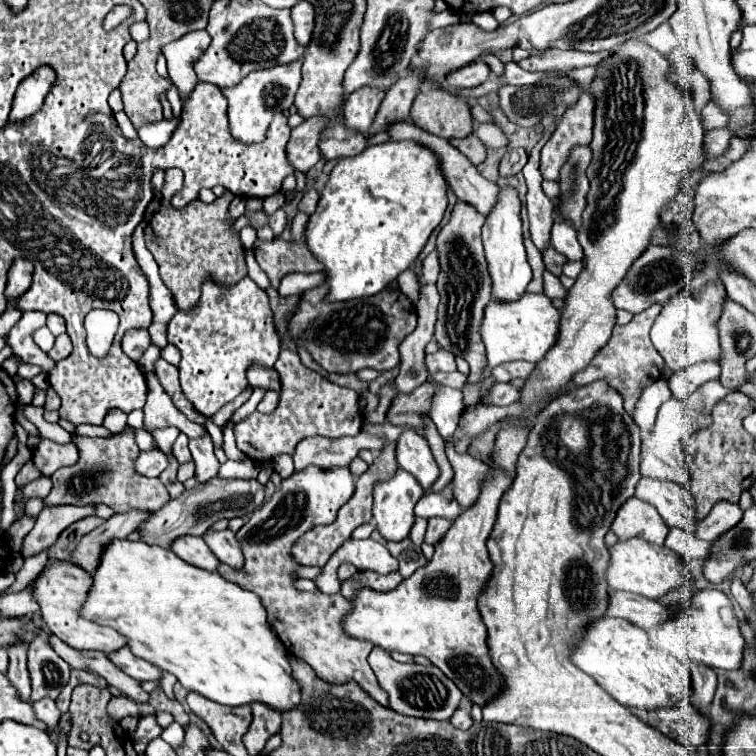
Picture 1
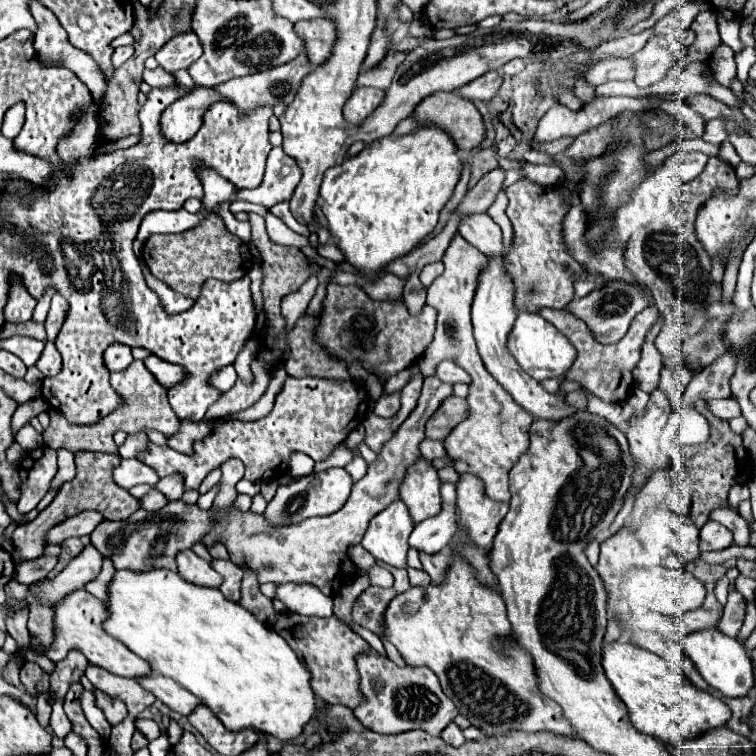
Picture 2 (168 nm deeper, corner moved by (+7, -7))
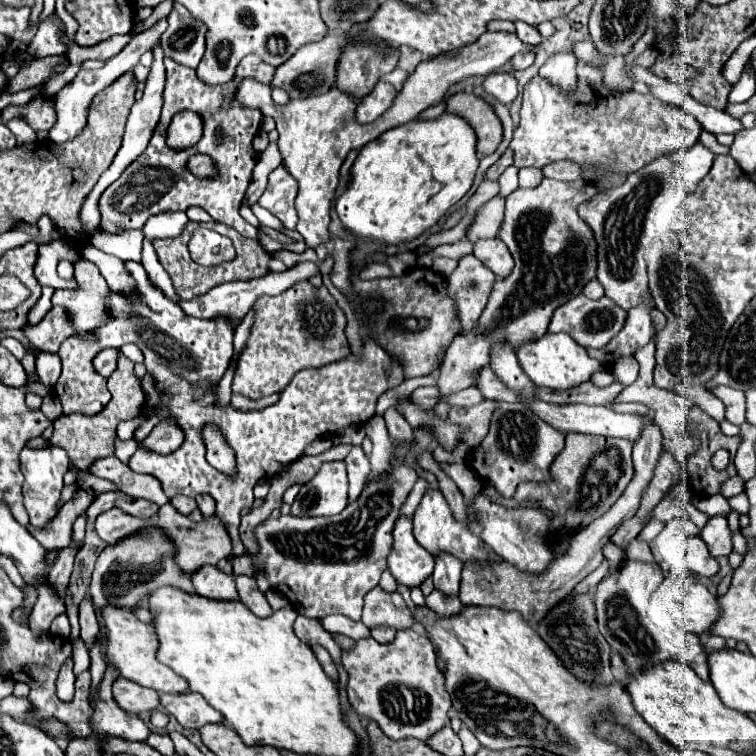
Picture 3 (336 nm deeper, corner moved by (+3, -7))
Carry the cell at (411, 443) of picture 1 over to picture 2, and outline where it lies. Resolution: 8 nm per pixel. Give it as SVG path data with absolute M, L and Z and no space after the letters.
M416 460L406 470L400 498L408 506L414 522L422 522L440 510L440 478L430 460Z

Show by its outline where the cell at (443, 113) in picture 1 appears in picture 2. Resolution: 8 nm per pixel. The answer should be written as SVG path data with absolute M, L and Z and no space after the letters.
M438 92L438 94L428 96L426 100L422 100L416 106L416 110L414 110L412 116L416 118L416 122L420 126L434 126L434 128L446 130L446 134L450 134L450 138L454 140L454 144L458 144L456 148L460 152L470 152L472 148L480 146L480 142L486 138L486 130L484 130L484 122L482 122L480 112L476 110L476 106L470 100L458 96L456 92L450 92L450 94Z

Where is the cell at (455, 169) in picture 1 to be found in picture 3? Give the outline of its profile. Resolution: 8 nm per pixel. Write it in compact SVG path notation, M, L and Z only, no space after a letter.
M494 238L494 240L478 240L474 244L474 256L486 268L490 268L498 278L510 276L510 272L514 268L514 260L512 260L508 248L502 244L500 238Z

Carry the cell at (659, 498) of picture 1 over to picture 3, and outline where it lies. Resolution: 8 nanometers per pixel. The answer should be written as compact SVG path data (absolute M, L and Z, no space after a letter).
M694 536L694 538L688 538L688 552L686 552L686 560L688 560L688 568L690 572L698 574L698 576L714 576L720 566L718 566L718 560L710 556L706 544L702 542L700 536Z

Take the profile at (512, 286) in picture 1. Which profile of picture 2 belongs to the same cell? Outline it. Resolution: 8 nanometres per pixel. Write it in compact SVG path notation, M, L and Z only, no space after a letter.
M506 254L500 256L488 256L486 266L482 266L478 284L476 284L476 294L472 302L472 324L474 324L474 336L478 344L478 352L484 360L484 366L488 372L502 384L506 392L512 394L512 398L528 410L536 418L546 418L546 420L560 420L562 416L570 416L576 412L576 408L570 408L564 404L562 396L546 392L534 378L526 376L518 364L514 364L514 358L506 352L506 336L510 334L510 328L514 326L518 312L514 306L514 280L510 272L506 270Z

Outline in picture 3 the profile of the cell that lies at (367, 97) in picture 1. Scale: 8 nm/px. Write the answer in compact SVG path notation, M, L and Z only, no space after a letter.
M378 82L374 86L374 90L358 104L358 108L356 108L356 120L360 124L374 122L378 116L382 116L392 106L394 98L396 98L394 86L386 84L386 82Z

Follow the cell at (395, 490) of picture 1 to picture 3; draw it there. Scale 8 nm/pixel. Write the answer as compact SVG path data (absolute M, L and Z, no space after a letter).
M400 518L392 534L394 548L388 556L388 570L402 586L422 586L434 572L434 556L416 542L410 518Z

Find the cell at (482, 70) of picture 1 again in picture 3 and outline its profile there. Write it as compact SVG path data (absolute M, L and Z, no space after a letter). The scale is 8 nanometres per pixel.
M494 72L484 80L484 88L490 96L494 96L502 104L512 104L518 96L518 82L514 74Z

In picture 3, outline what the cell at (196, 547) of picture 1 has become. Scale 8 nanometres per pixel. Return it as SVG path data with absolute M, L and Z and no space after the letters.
M206 566L198 572L194 572L192 584L196 588L196 592L204 598L212 598L212 600L240 600L234 578L226 576L224 572L220 572L216 566Z

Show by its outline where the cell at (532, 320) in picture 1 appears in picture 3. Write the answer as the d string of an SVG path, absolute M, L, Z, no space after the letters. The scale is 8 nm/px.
M546 334L536 342L524 344L518 350L518 362L522 366L522 370L528 374L528 378L536 384L536 386L546 386L552 390L570 390L576 388L584 382L588 382L592 378L594 372L602 372L604 366L602 362L598 362L596 358L590 358L586 348L574 344L574 340L570 340L570 336L566 334Z

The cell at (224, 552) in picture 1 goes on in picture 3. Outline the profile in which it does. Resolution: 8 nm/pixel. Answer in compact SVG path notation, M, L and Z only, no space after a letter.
M236 576L234 580L236 580L238 592L240 592L242 604L246 604L260 618L272 616L274 610L270 608L268 600L266 600L266 594L260 592L260 588L258 588L258 584L256 584L254 578L250 578L250 576Z

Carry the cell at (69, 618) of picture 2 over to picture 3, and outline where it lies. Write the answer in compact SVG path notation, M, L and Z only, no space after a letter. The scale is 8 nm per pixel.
M106 606L104 608L104 624L106 624L106 662L114 664L120 672L120 676L152 688L156 692L164 692L164 694L186 694L190 690L188 682L178 676L174 670L170 670L168 666L160 664L156 660L156 650L158 650L158 636L154 632L154 628L150 624L140 622L130 610L124 608L112 608Z

